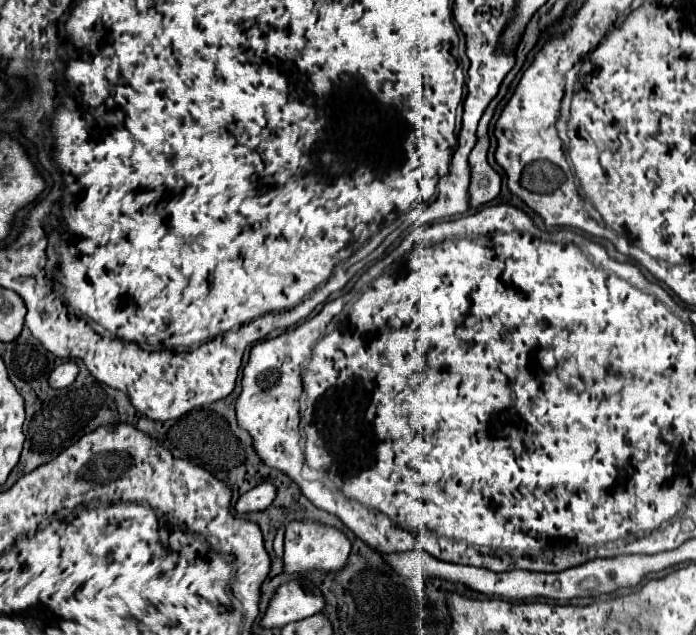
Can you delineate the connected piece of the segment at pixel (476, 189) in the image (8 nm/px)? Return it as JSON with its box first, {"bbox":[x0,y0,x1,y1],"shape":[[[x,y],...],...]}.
{"bbox":[469,120,501,206],"shape":[[[491,120],[479,122],[477,144],[475,144],[475,148],[469,156],[469,164],[471,164],[471,170],[473,170],[471,206],[487,204],[501,192],[501,174],[487,160],[487,152],[489,152],[489,146],[491,146],[491,140],[489,140],[489,134],[487,134],[489,122]]]}

